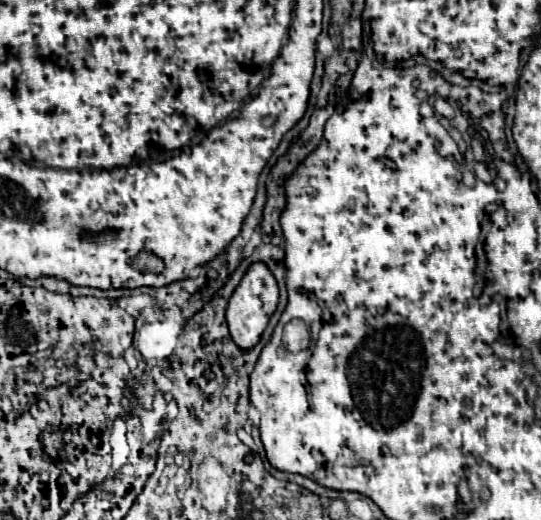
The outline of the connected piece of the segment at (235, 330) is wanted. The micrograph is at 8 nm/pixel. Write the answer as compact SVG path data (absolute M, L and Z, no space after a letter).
M261 261L251 263L247 273L243 275L241 283L235 287L235 291L229 299L229 305L227 305L229 333L239 347L251 349L259 341L261 333L265 331L265 327L269 323L269 317L275 313L277 301L279 301L279 289L277 289L277 281L275 281L273 273Z

